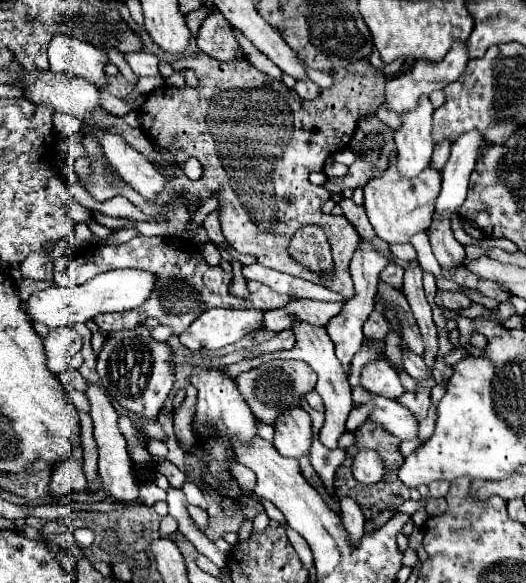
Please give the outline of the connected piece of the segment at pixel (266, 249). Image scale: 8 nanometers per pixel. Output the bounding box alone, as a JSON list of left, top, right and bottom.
[138,53,386,299]

